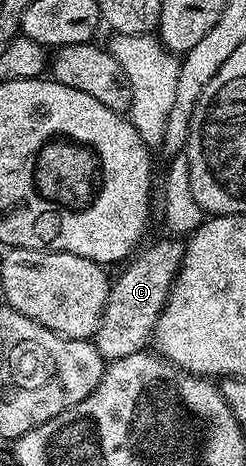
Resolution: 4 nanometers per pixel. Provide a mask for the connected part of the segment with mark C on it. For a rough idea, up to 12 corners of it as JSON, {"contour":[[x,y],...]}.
{"contour":[[143,246],[113,276],[92,337],[103,360],[147,350],[186,252]]}

